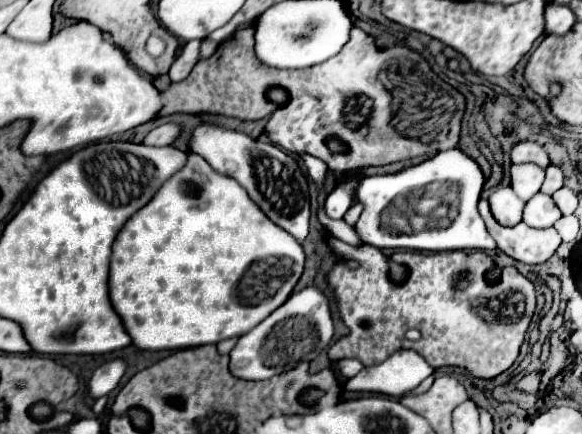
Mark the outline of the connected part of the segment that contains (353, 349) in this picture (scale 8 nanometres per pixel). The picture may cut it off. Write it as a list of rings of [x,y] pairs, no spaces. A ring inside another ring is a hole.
[[[329,237],[327,239],[327,247],[331,249],[331,253],[337,257],[337,263],[335,267],[327,273],[327,283],[335,295],[335,301],[337,301],[337,309],[339,309],[339,317],[341,321],[349,327],[349,335],[347,337],[341,337],[339,341],[335,341],[331,347],[329,347],[329,359],[331,361],[339,361],[339,359],[345,359],[345,357],[353,357],[353,359],[359,359],[363,365],[375,365],[375,363],[381,363],[385,361],[393,351],[397,349],[415,349],[419,355],[425,357],[425,361],[431,365],[431,367],[445,367],[445,365],[453,365],[453,367],[463,367],[467,369],[471,375],[475,377],[483,377],[483,379],[491,379],[491,377],[497,377],[499,373],[503,373],[505,369],[509,369],[517,355],[519,355],[519,347],[525,339],[525,331],[531,323],[531,317],[533,317],[533,311],[535,311],[535,289],[533,289],[533,283],[529,279],[525,279],[515,267],[505,267],[503,273],[501,273],[501,279],[499,281],[487,281],[487,271],[493,269],[493,259],[483,253],[483,251],[473,251],[473,253],[465,253],[465,251],[443,251],[443,253],[411,253],[411,251],[401,251],[401,253],[393,253],[391,257],[383,255],[381,249],[373,247],[373,245],[357,245],[357,247],[351,247],[335,237]],[[347,261],[357,261],[359,267],[357,269],[351,269],[347,265]],[[407,329],[419,329],[421,331],[421,339],[419,341],[409,341],[405,337],[405,331]]]

